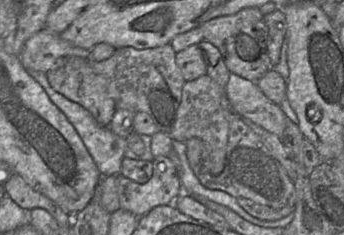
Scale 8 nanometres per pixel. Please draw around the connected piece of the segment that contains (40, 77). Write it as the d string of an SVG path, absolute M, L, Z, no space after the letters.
M27 70L28 74L45 90L50 100L65 114L73 125L84 145L92 156L101 175L111 176L121 174L121 166L126 149L126 141L121 141L117 135L112 132L109 126L99 124L92 114L81 105L72 102L63 95L56 92L50 86L46 74L41 71Z

